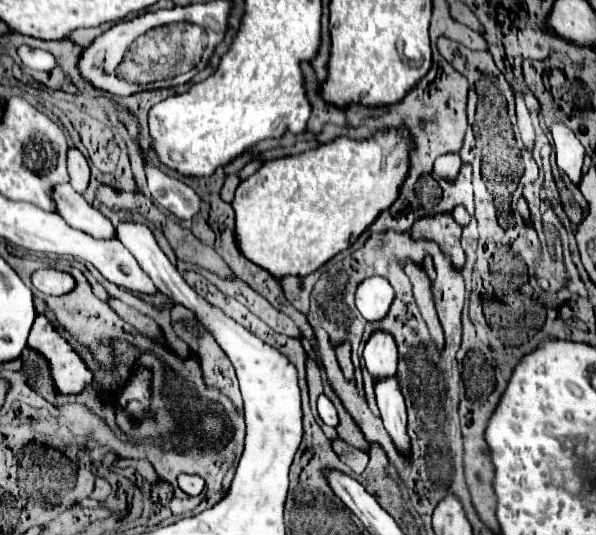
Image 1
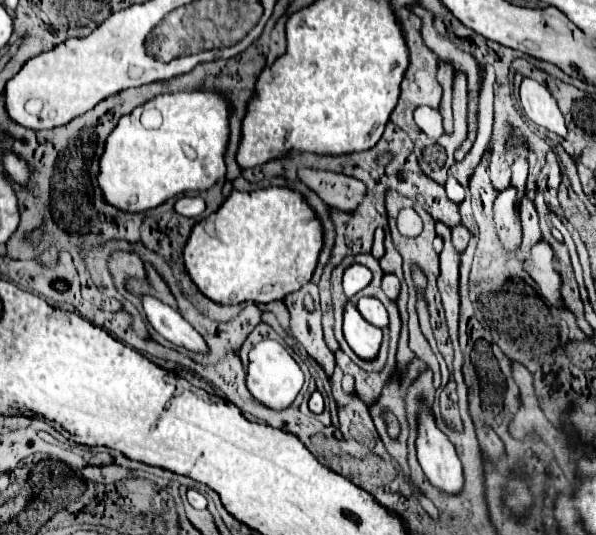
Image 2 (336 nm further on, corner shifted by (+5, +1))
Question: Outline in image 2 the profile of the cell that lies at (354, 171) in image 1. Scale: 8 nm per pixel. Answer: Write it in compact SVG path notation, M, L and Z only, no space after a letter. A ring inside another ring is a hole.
M269 187L251 193L233 191L215 213L195 223L183 259L191 281L213 303L271 303L311 279L321 245L321 223L305 199L287 187Z

